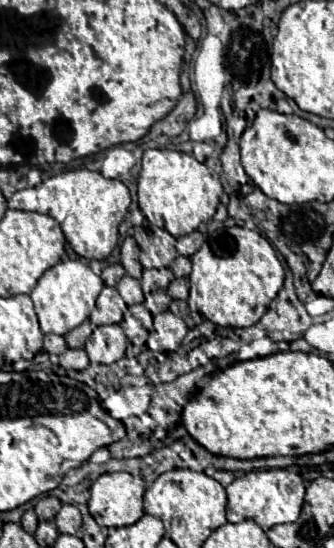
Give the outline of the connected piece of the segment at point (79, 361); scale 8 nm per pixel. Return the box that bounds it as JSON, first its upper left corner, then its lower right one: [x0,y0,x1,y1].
[60,348,88,370]

